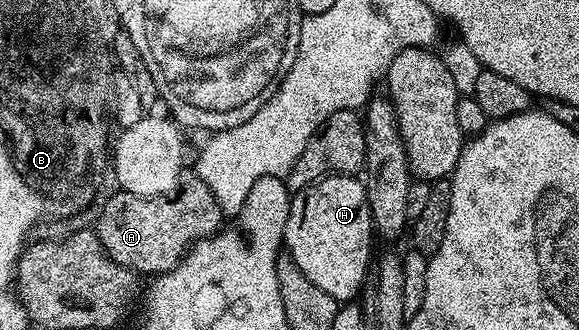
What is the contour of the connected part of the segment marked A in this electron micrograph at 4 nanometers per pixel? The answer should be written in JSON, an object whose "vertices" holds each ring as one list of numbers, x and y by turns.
{"vertices":[[183,169,177,186,165,196,141,198,135,194,115,192,104,204,96,223,96,233,106,255,116,264,134,271,135,275,150,274,157,276,167,274,186,255,187,250,202,238,210,238,223,229,224,215,216,196,212,196,212,188,200,180,197,169]]}

